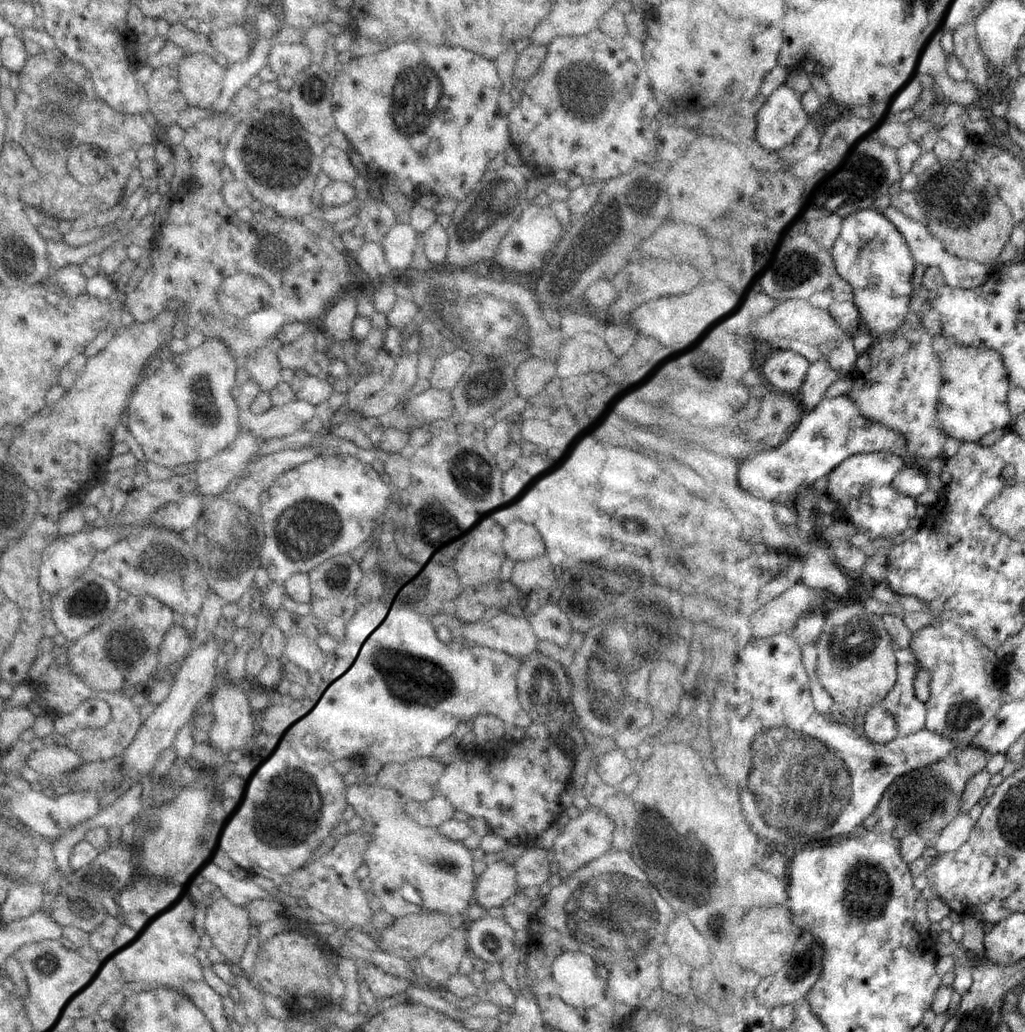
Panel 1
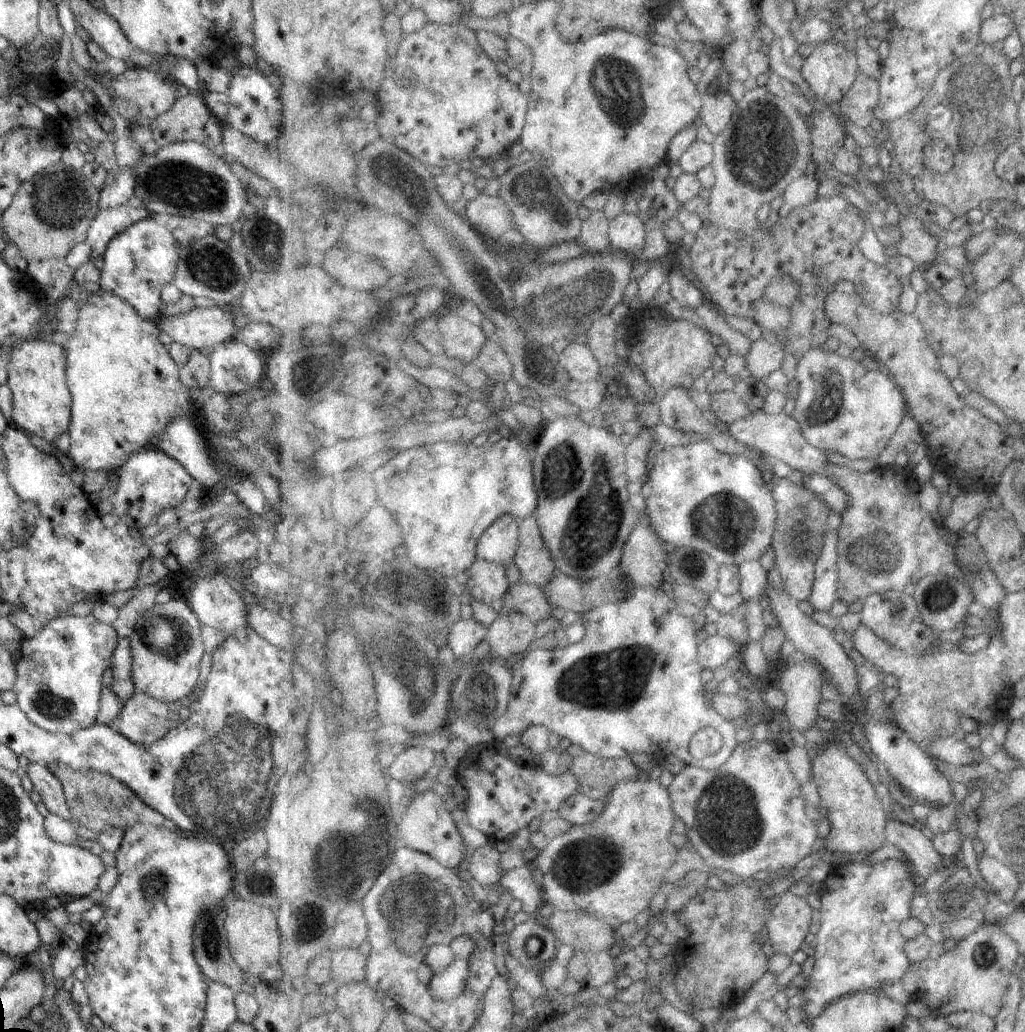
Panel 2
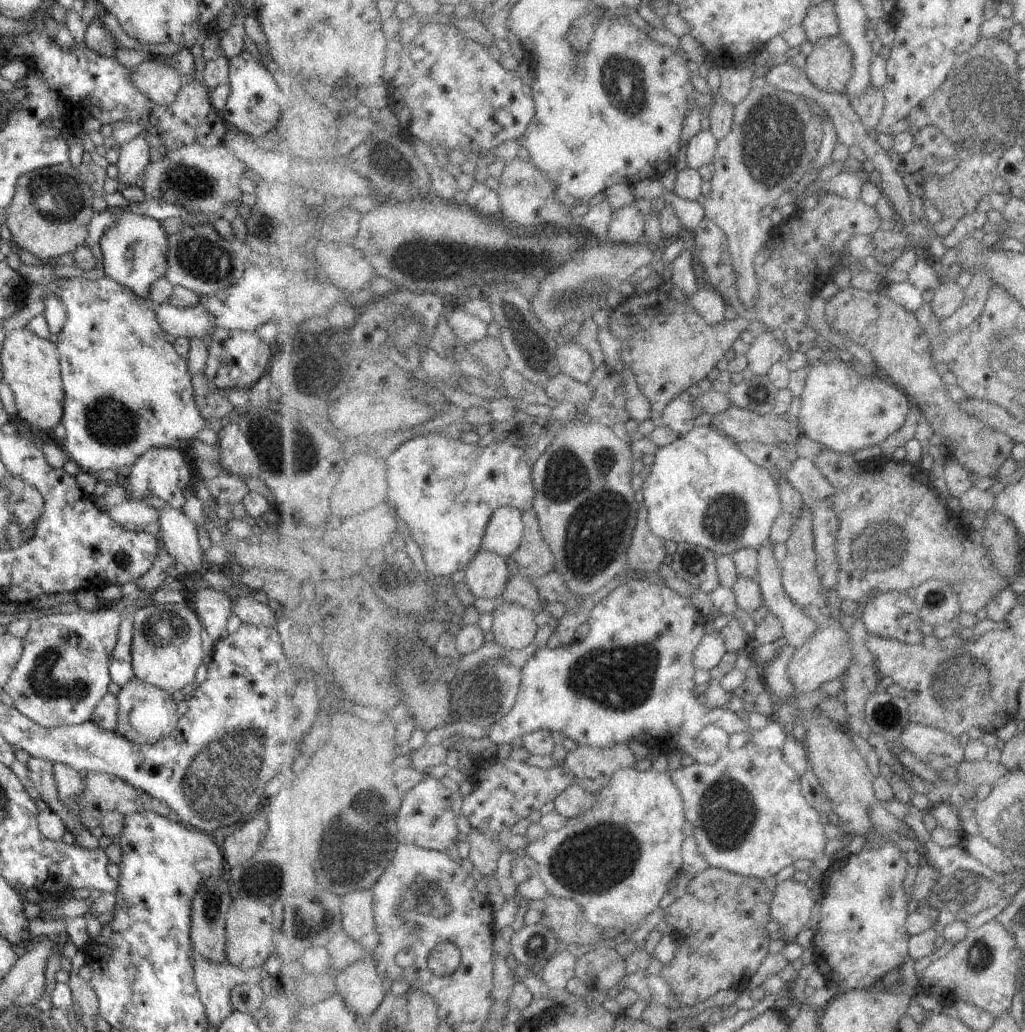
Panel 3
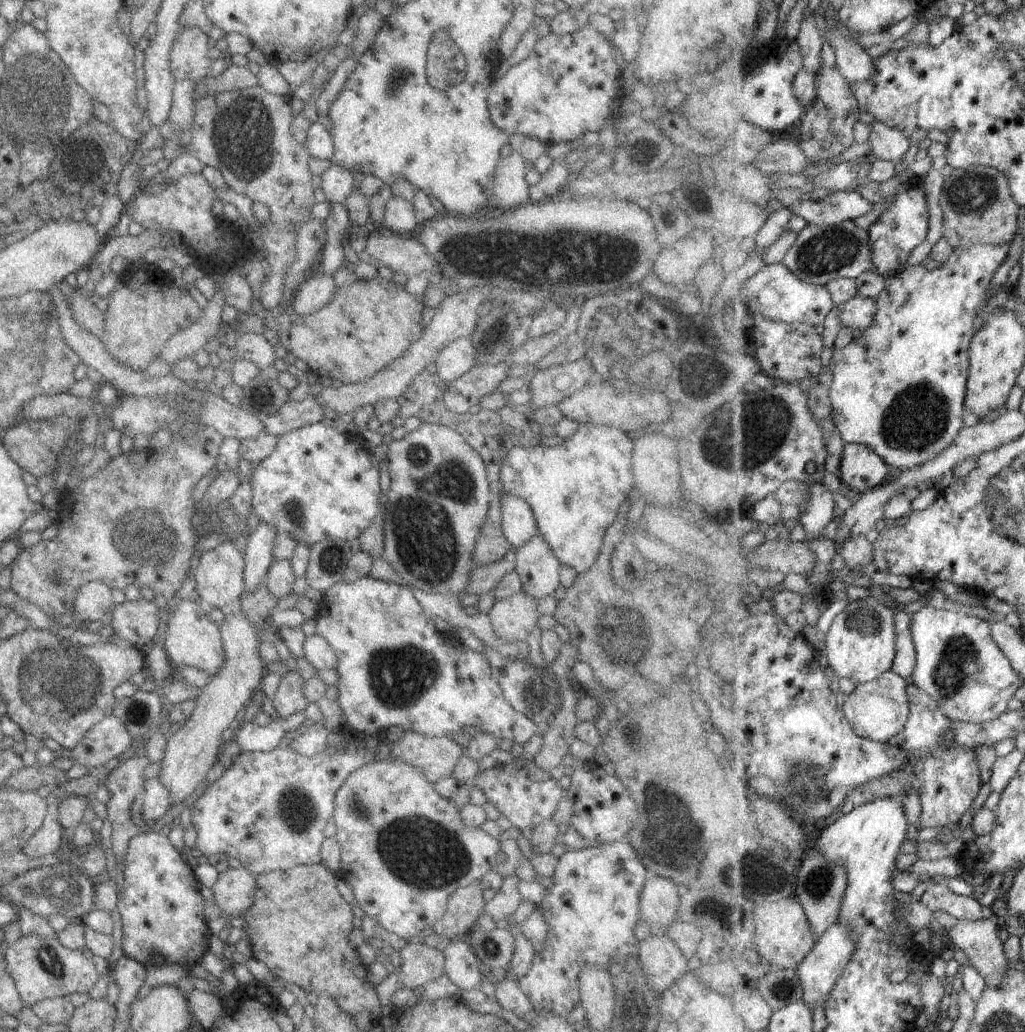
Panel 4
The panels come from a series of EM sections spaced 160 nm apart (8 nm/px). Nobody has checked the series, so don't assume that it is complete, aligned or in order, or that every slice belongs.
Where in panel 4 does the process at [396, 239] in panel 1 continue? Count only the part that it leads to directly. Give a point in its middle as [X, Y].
[398, 216]

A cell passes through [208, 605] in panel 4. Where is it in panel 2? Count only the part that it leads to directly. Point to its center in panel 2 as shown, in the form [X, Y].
[803, 516]

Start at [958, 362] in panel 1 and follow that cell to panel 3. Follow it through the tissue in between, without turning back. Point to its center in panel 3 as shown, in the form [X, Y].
[29, 369]

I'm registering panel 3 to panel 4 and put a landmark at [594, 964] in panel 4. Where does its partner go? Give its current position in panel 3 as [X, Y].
[430, 964]

